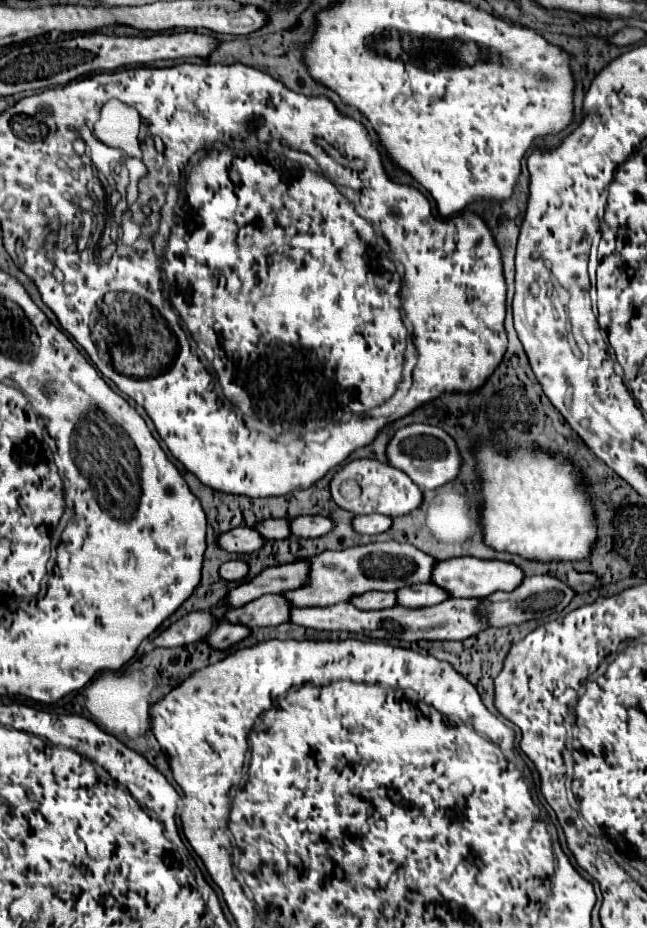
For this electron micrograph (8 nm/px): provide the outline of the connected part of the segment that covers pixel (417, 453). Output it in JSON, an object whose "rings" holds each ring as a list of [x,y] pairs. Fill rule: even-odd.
{"rings":[[[410,424],[398,428],[386,446],[386,458],[390,466],[408,474],[412,482],[418,484],[422,490],[434,490],[444,486],[446,482],[452,482],[462,464],[454,440],[444,430],[428,424]]]}

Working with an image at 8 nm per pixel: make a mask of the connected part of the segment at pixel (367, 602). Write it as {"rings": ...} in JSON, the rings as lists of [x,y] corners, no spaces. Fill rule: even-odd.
{"rings":[[[364,592],[360,596],[352,596],[350,604],[354,604],[360,610],[384,610],[396,606],[396,594],[394,592]]]}

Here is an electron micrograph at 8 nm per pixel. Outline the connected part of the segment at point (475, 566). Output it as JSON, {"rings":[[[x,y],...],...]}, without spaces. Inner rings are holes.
{"rings":[[[450,558],[434,564],[430,582],[448,592],[452,598],[486,598],[496,590],[514,590],[524,580],[522,570],[516,564],[500,562],[500,560],[480,560],[480,558]]]}

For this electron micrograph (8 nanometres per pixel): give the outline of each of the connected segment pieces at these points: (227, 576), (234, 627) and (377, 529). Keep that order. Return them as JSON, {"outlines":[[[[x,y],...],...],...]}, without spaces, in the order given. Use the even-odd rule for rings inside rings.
{"outlines":[[[[230,560],[218,568],[218,574],[220,574],[220,578],[224,578],[228,582],[242,580],[248,574],[248,564],[242,564],[242,560]]],[[[220,622],[204,640],[208,642],[210,648],[214,650],[228,650],[230,646],[234,646],[236,642],[240,642],[242,638],[248,636],[250,630],[246,630],[240,624],[228,624],[228,622]]],[[[376,514],[354,516],[354,518],[352,518],[352,528],[354,528],[354,532],[358,532],[358,534],[368,534],[368,536],[386,532],[386,530],[390,528],[390,524],[392,524],[392,518],[388,518],[388,516],[376,516]]]]}

